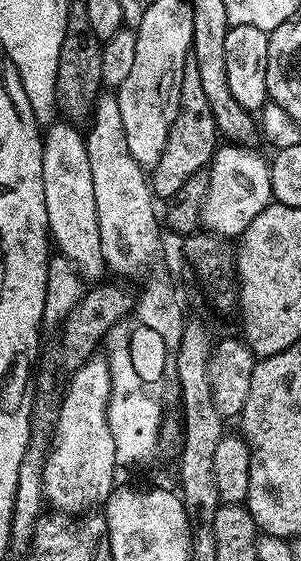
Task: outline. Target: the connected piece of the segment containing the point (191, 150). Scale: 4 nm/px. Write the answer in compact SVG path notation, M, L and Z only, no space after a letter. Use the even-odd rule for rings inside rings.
M193 56L185 60L183 83L181 84L181 110L177 112L175 123L169 132L167 147L159 163L151 171L151 188L158 198L168 199L195 175L195 171L206 168L213 159L213 152L219 147L219 134L211 103L203 95L203 82L199 76L199 67Z

